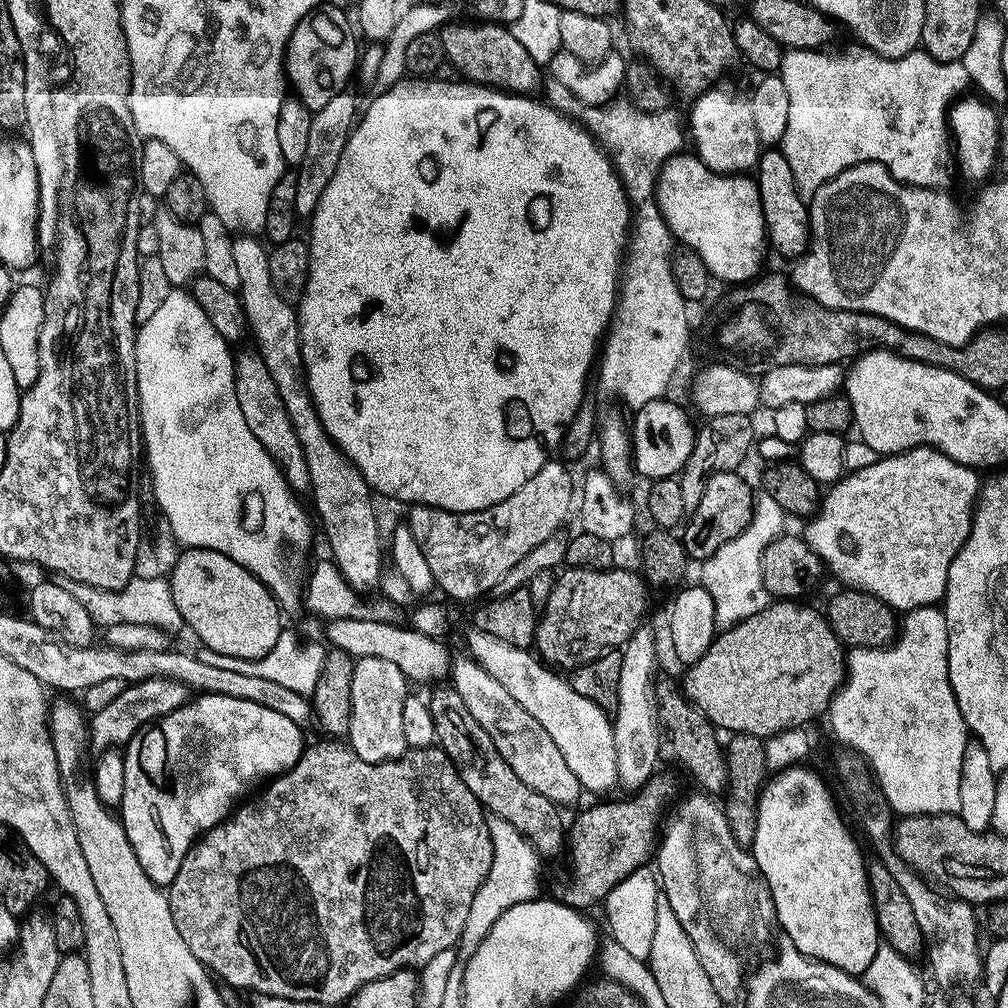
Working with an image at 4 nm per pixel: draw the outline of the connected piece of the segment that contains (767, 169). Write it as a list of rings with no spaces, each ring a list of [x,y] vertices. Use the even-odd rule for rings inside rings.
[[[776,148],[767,149],[758,161],[758,171],[760,176],[757,177],[759,186],[759,194],[762,198],[763,214],[767,222],[768,239],[773,251],[775,250],[784,258],[794,262],[807,255],[808,249],[811,247],[811,211],[805,199],[797,190],[797,182],[794,178],[793,170],[790,169],[790,162],[786,161],[783,151]]]

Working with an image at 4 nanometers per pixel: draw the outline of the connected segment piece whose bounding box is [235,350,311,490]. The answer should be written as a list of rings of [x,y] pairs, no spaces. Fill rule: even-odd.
[[[259,351],[244,352],[235,357],[236,362],[236,393],[238,394],[238,406],[242,406],[242,414],[246,414],[246,426],[254,430],[254,438],[262,442],[264,449],[276,459],[276,464],[288,477],[288,483],[293,489],[307,489],[311,482],[306,456],[302,450],[302,444],[295,433],[294,425],[286,412],[282,395],[278,392],[278,385],[270,376],[266,368],[266,362],[260,356]]]

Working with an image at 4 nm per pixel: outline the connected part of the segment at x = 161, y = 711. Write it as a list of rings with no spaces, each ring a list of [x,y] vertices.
[[[143,680],[133,684],[120,697],[115,698],[106,709],[93,715],[90,720],[90,740],[97,744],[100,750],[119,749],[127,746],[137,733],[147,729],[161,717],[176,712],[189,703],[190,689],[184,684],[169,680]]]

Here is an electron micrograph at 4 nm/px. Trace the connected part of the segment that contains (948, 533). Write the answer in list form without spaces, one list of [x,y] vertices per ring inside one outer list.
[[[916,448],[912,452],[904,452],[901,456],[889,456],[880,458],[875,461],[869,468],[864,468],[861,472],[845,475],[839,483],[831,485],[832,492],[823,497],[820,511],[811,517],[812,524],[806,531],[808,544],[818,554],[818,558],[824,563],[825,569],[832,572],[838,579],[844,583],[845,589],[853,592],[864,592],[866,595],[880,599],[889,607],[895,609],[897,613],[907,614],[918,610],[919,608],[931,608],[939,605],[943,601],[944,595],[948,592],[948,575],[950,566],[954,562],[956,555],[964,548],[965,542],[970,538],[972,533],[972,518],[976,510],[976,501],[980,498],[982,480],[979,480],[977,473],[973,469],[962,466],[954,462],[949,456],[943,456],[940,452],[935,452],[933,448]]]

